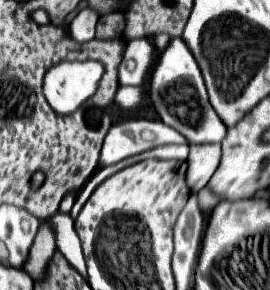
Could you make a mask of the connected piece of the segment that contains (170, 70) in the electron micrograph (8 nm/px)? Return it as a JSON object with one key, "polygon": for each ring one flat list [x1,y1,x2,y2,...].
{"polygon":[[173,38,167,46,167,50,159,56,159,62,151,74,151,102,155,110,159,112,161,120,181,132,189,144,221,144,227,136,227,126,213,110,201,70,181,38]]}

